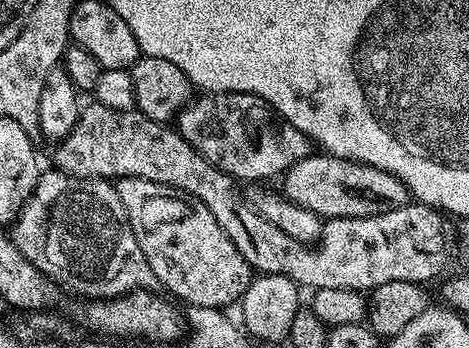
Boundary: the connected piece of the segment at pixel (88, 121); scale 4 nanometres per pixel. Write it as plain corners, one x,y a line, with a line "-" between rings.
90,103
89,106
80,110
77,122
68,137
56,146
57,154
54,155
53,161
58,170
66,173
68,177
91,177
94,179
116,179
118,177
138,177
139,179
147,179
153,181
158,187
170,185
170,190
180,191
182,194
188,195
192,200
202,201
211,211
211,215
215,215
215,223
219,223
219,227
223,227
223,231
227,231
227,239
231,239
231,243
235,243
235,247
239,251
239,255
243,255
243,259
249,265
249,268
256,271
258,274
274,273
275,275
283,275
287,279
296,281
297,284
309,291
318,289
360,289
362,291
372,291
378,289
383,283
395,283
396,281
406,281
407,283
429,283
432,277
437,277
445,269
445,264
449,261
449,249
451,253
451,241
449,245
449,225
446,214
441,210
433,208
432,205
422,205
420,203
410,203
401,205
398,209
391,211
383,211
379,215
367,215
366,217
331,217
322,224
321,236
317,238
315,247
312,244
296,241
291,239
291,235
287,235
287,231
283,231
279,227
275,227
275,223
271,223
262,213
257,212
252,204
249,205
243,198
237,194
238,186
235,184
234,178
227,176
211,164
207,159
203,159
203,155
199,151
195,151
195,147
191,147
191,143
187,143
183,139
181,133
177,132
176,128
170,127
168,124
152,121
149,117
144,117
141,113
128,109
127,111
111,111
111,107
103,107
96,103

